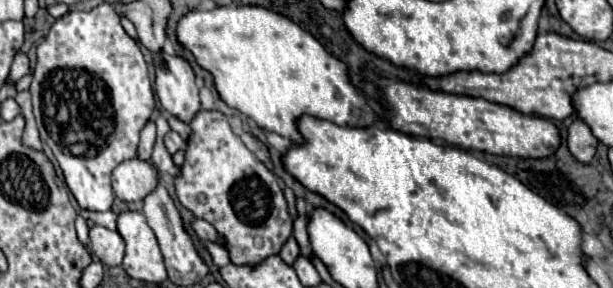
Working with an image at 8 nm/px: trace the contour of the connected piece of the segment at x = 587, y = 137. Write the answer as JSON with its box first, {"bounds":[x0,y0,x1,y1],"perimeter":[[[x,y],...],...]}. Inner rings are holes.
{"bounds":[567,119,597,163],"perimeter":[[[581,119],[573,121],[573,125],[569,127],[569,137],[567,137],[567,145],[569,151],[581,161],[581,163],[589,163],[597,151],[597,137],[591,133],[589,125],[583,123]]]}

